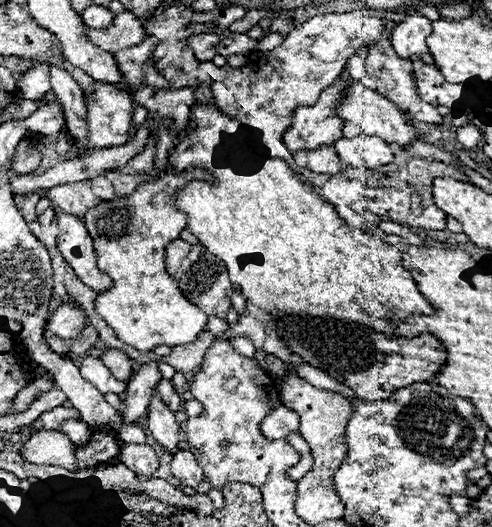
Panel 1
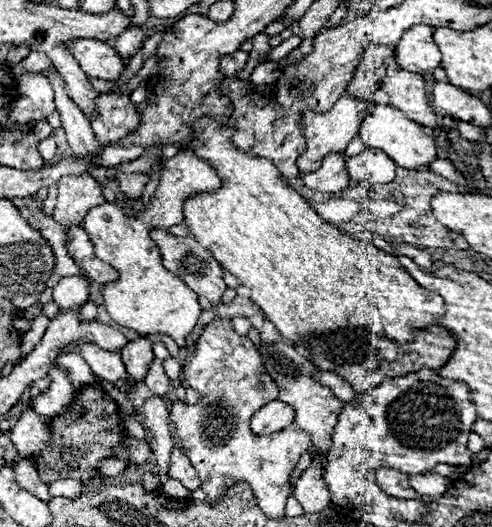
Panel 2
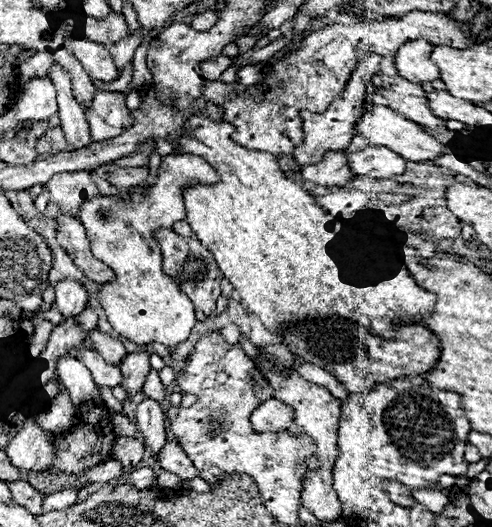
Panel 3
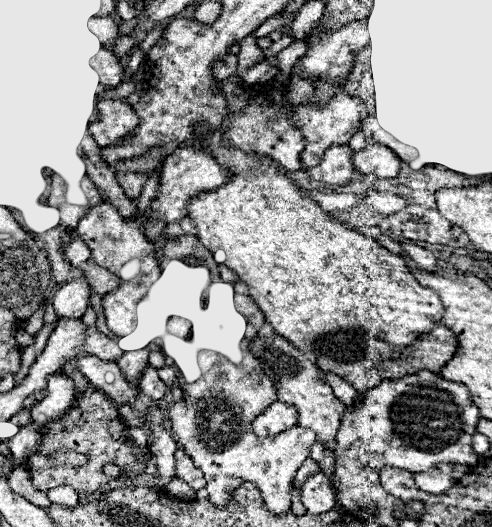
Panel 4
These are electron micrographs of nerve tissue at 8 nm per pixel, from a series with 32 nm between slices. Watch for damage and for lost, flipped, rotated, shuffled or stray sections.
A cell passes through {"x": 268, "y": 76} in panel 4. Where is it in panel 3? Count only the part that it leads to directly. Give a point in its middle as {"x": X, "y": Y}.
{"x": 250, "y": 75}

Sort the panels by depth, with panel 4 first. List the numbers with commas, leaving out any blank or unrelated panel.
4, 2, 3, 1

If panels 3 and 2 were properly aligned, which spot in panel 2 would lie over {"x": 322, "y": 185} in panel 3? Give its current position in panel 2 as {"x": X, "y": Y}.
{"x": 320, "y": 192}

